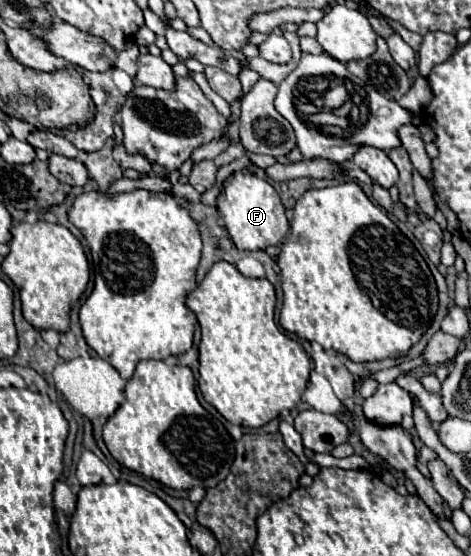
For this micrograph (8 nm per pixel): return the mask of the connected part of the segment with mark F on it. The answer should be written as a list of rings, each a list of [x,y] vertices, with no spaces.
[[[236,171],[232,173],[226,181],[224,181],[224,189],[218,197],[218,211],[220,211],[220,217],[224,219],[224,225],[234,241],[234,245],[242,251],[256,251],[256,249],[266,249],[270,245],[278,245],[282,243],[282,239],[288,235],[290,231],[290,225],[288,225],[288,219],[286,219],[286,209],[276,193],[276,189],[252,175],[252,173],[242,173],[242,171]]]

